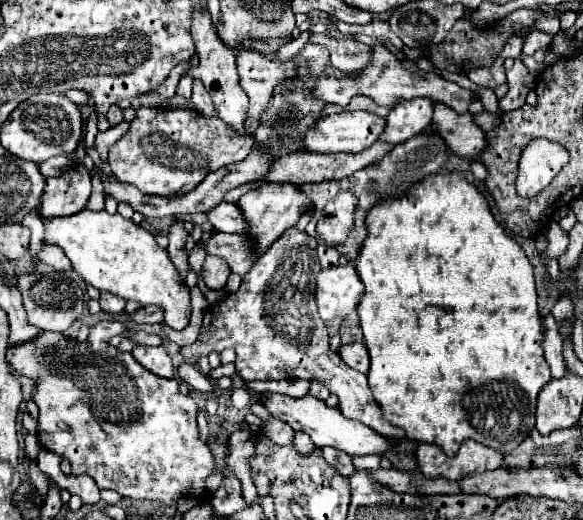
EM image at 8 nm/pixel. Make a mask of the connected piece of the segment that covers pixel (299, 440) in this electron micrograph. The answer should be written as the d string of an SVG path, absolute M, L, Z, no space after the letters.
M296 432L294 434L294 448L298 450L298 454L312 454L314 450L318 450L318 446L312 444L310 436L306 436L302 432Z

